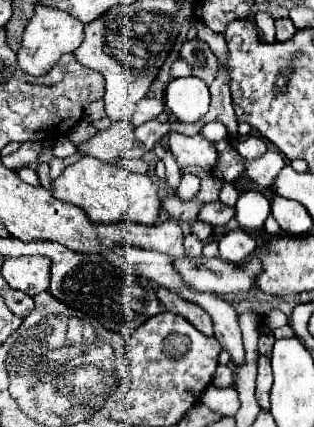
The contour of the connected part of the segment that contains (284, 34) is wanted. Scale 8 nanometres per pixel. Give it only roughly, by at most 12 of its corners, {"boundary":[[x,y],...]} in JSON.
{"boundary":[[290,18],[276,20],[276,40],[290,40],[296,32]]}

